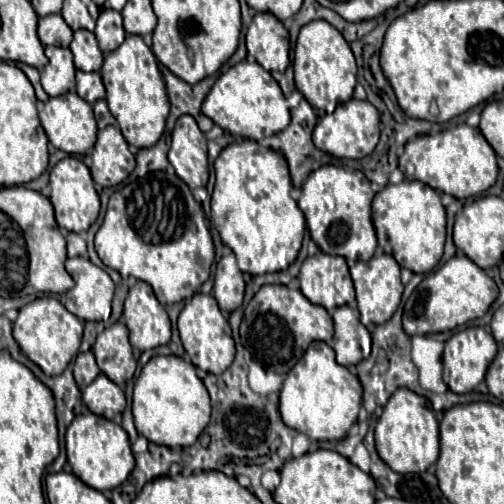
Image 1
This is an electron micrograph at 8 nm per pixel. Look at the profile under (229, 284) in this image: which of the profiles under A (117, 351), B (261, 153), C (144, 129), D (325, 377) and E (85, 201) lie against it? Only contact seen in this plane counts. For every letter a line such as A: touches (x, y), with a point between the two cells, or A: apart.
A: apart
B: touches (237, 262)
C: apart
D: apart
E: apart

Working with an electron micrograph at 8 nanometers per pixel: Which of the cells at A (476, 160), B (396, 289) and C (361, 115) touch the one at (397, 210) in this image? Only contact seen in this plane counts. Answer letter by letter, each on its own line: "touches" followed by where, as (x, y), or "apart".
A: touches (424, 183)
B: touches (392, 257)
C: apart

